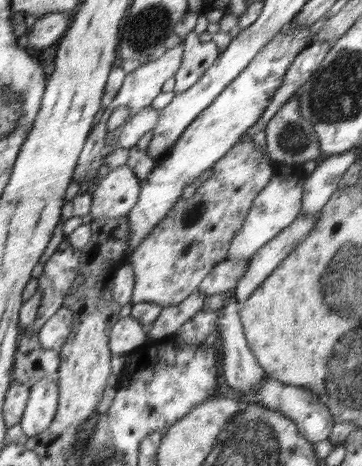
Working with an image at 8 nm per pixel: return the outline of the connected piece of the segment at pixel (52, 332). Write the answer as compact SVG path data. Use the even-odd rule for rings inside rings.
M62 306L37 333L41 343L41 351L58 350L66 343L70 335L73 313Z

